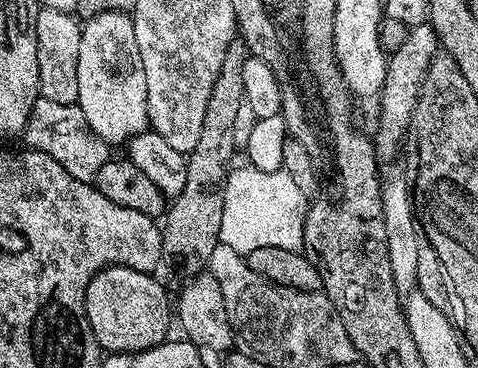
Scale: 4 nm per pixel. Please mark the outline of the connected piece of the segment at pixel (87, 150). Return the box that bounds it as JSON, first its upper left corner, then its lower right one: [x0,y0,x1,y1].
[23,97,111,183]

